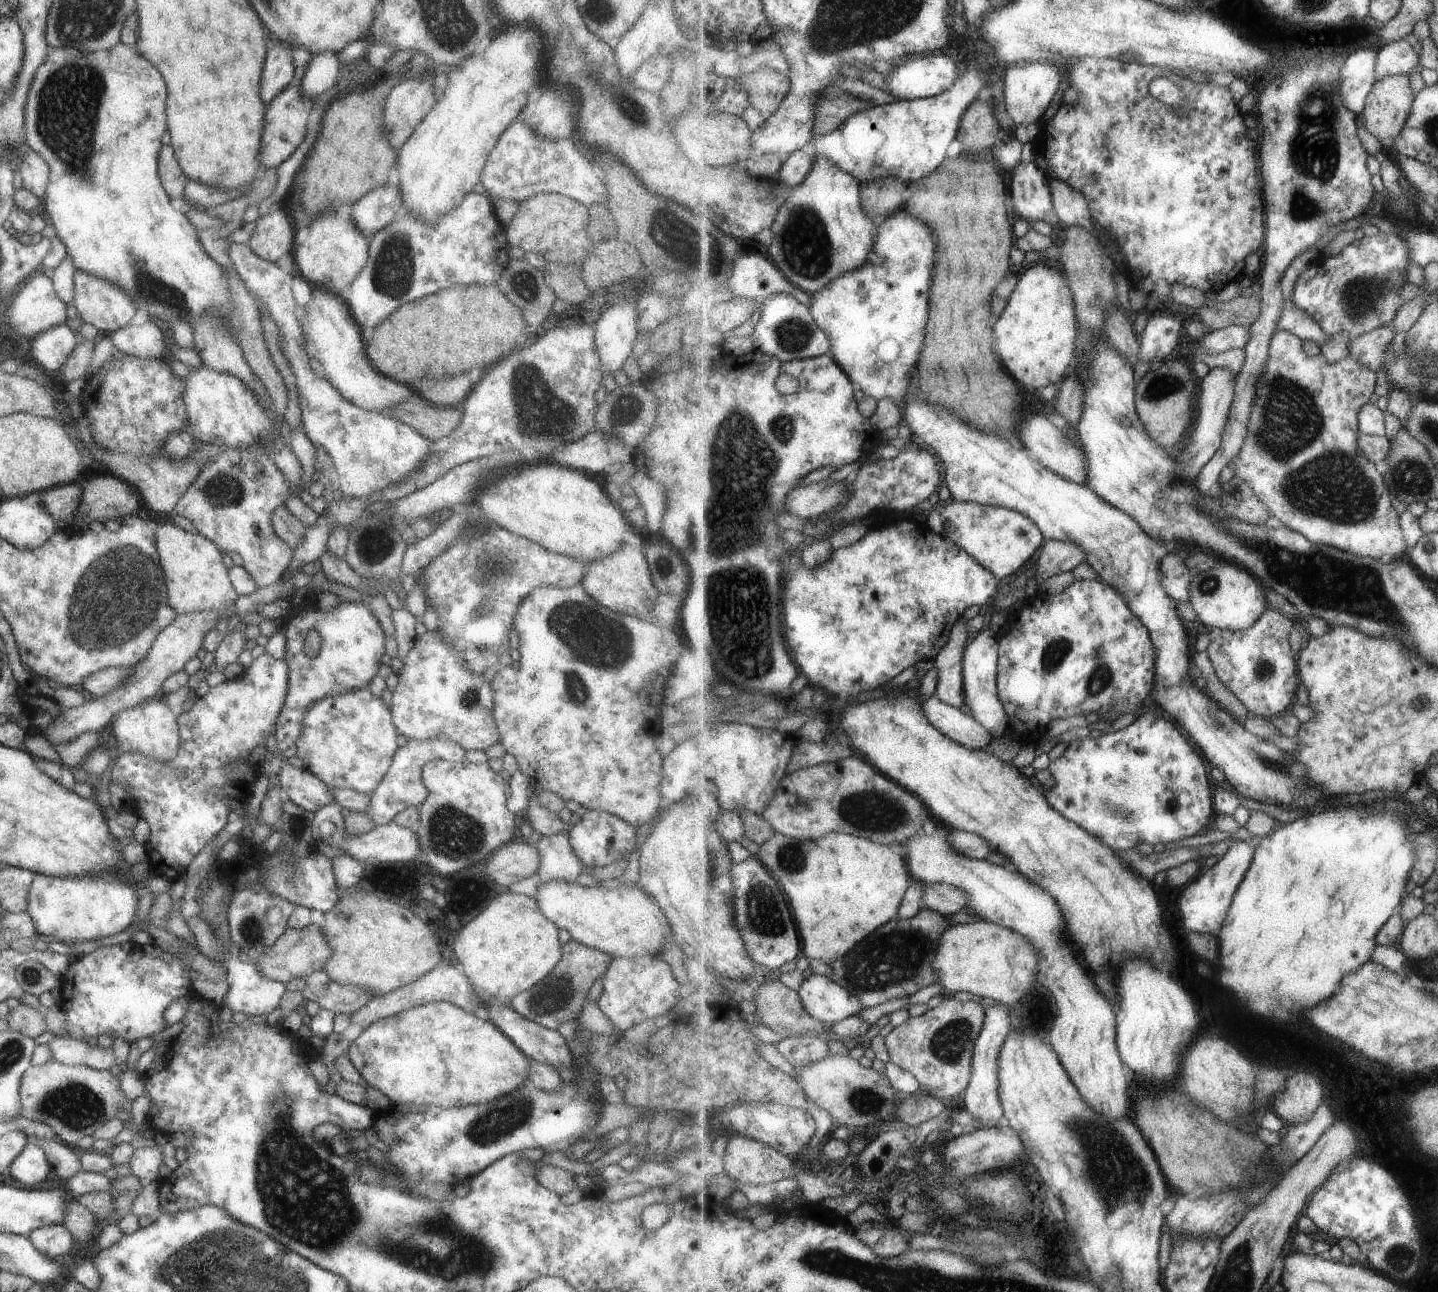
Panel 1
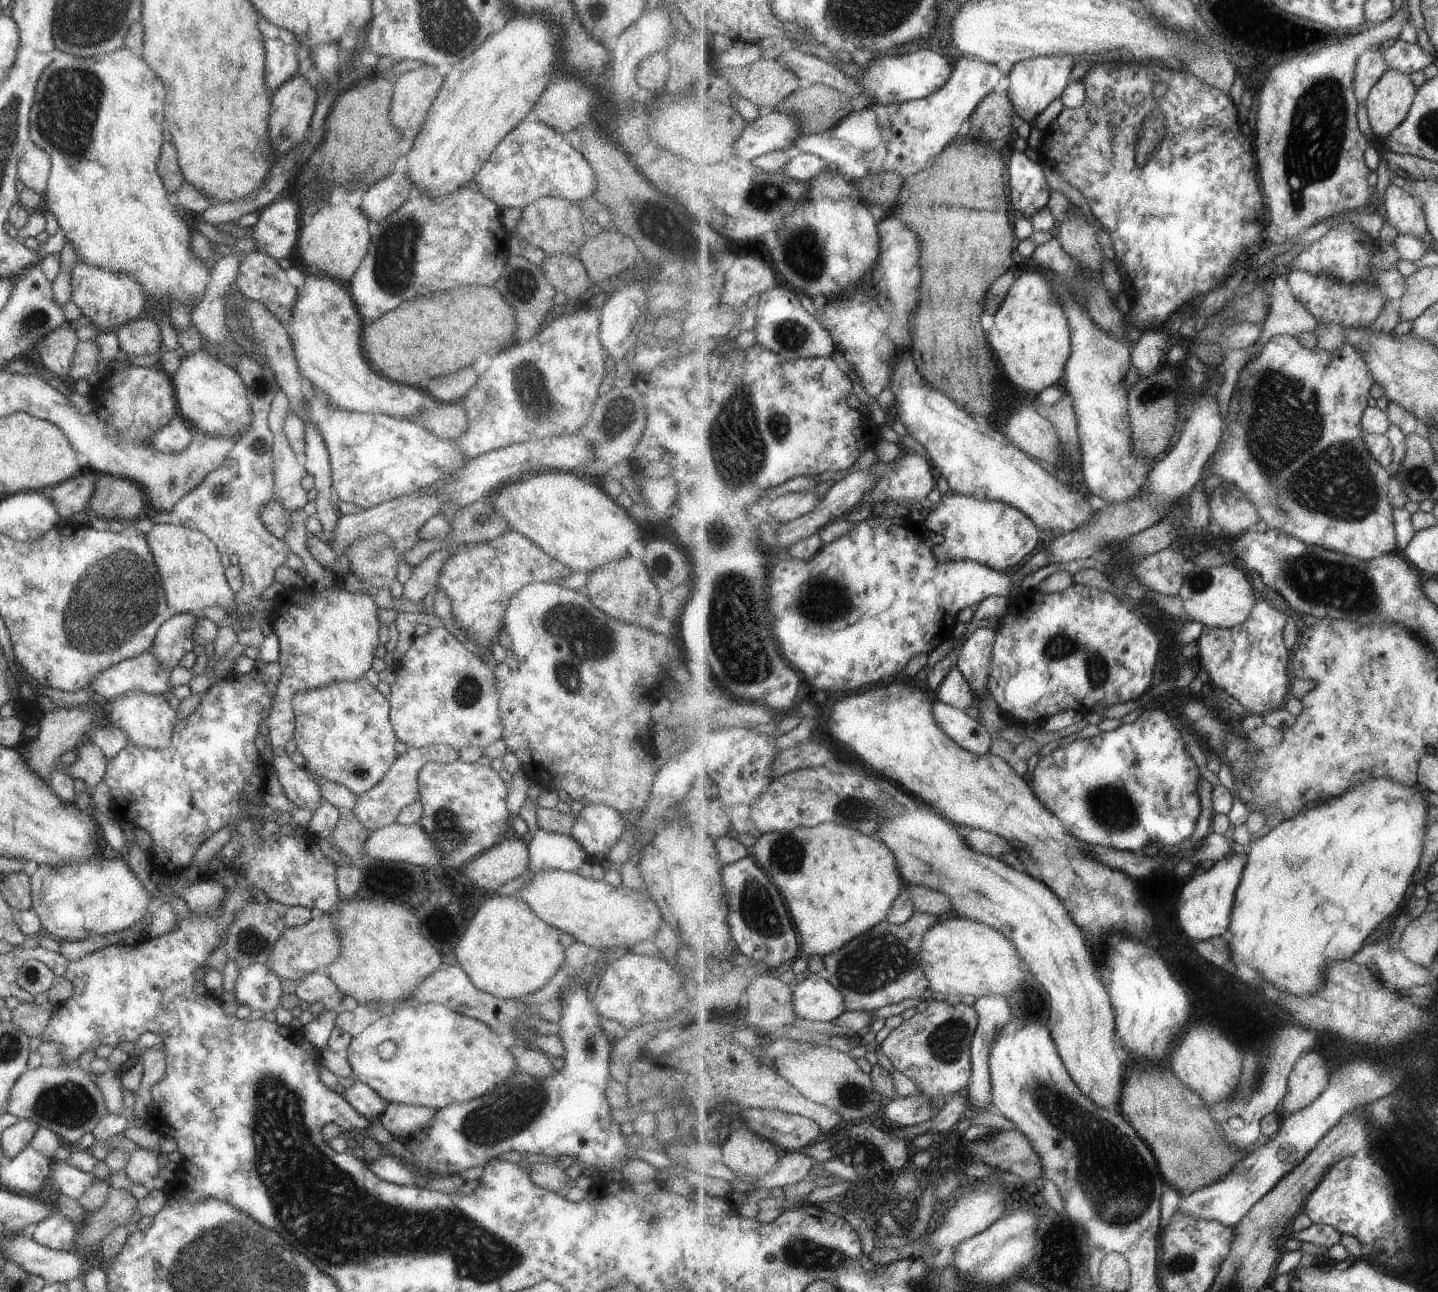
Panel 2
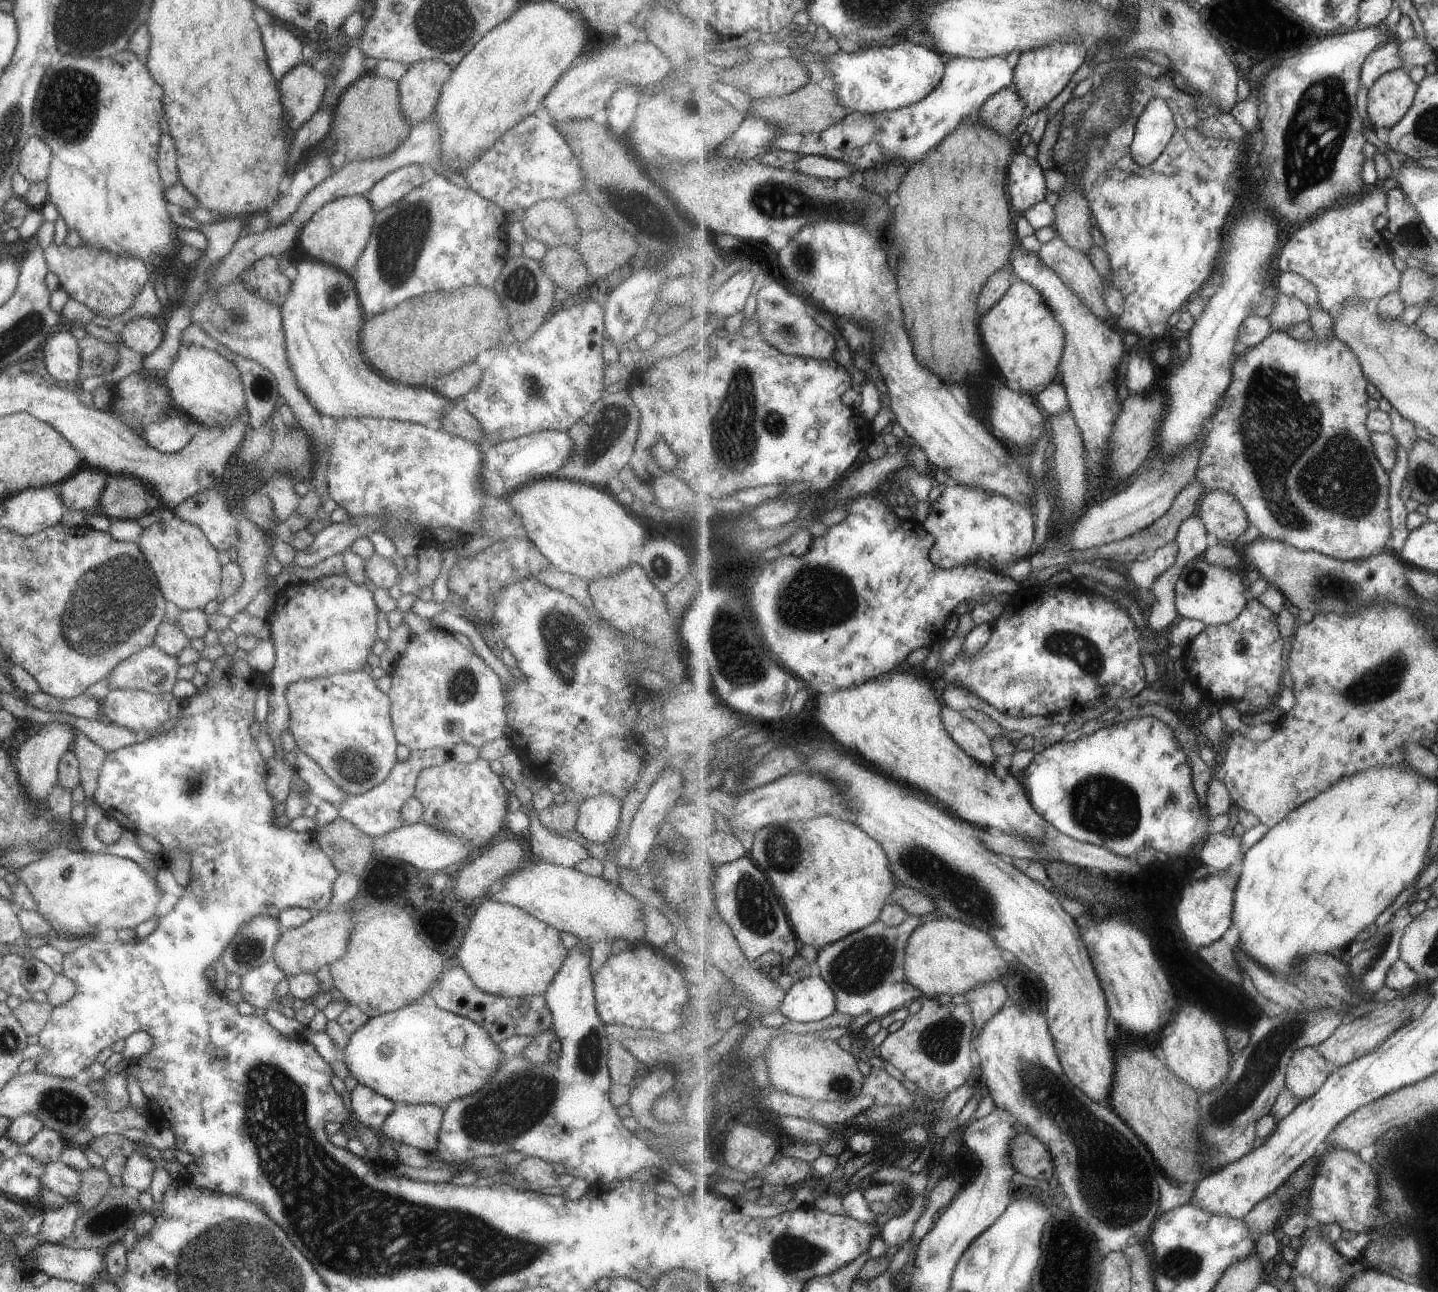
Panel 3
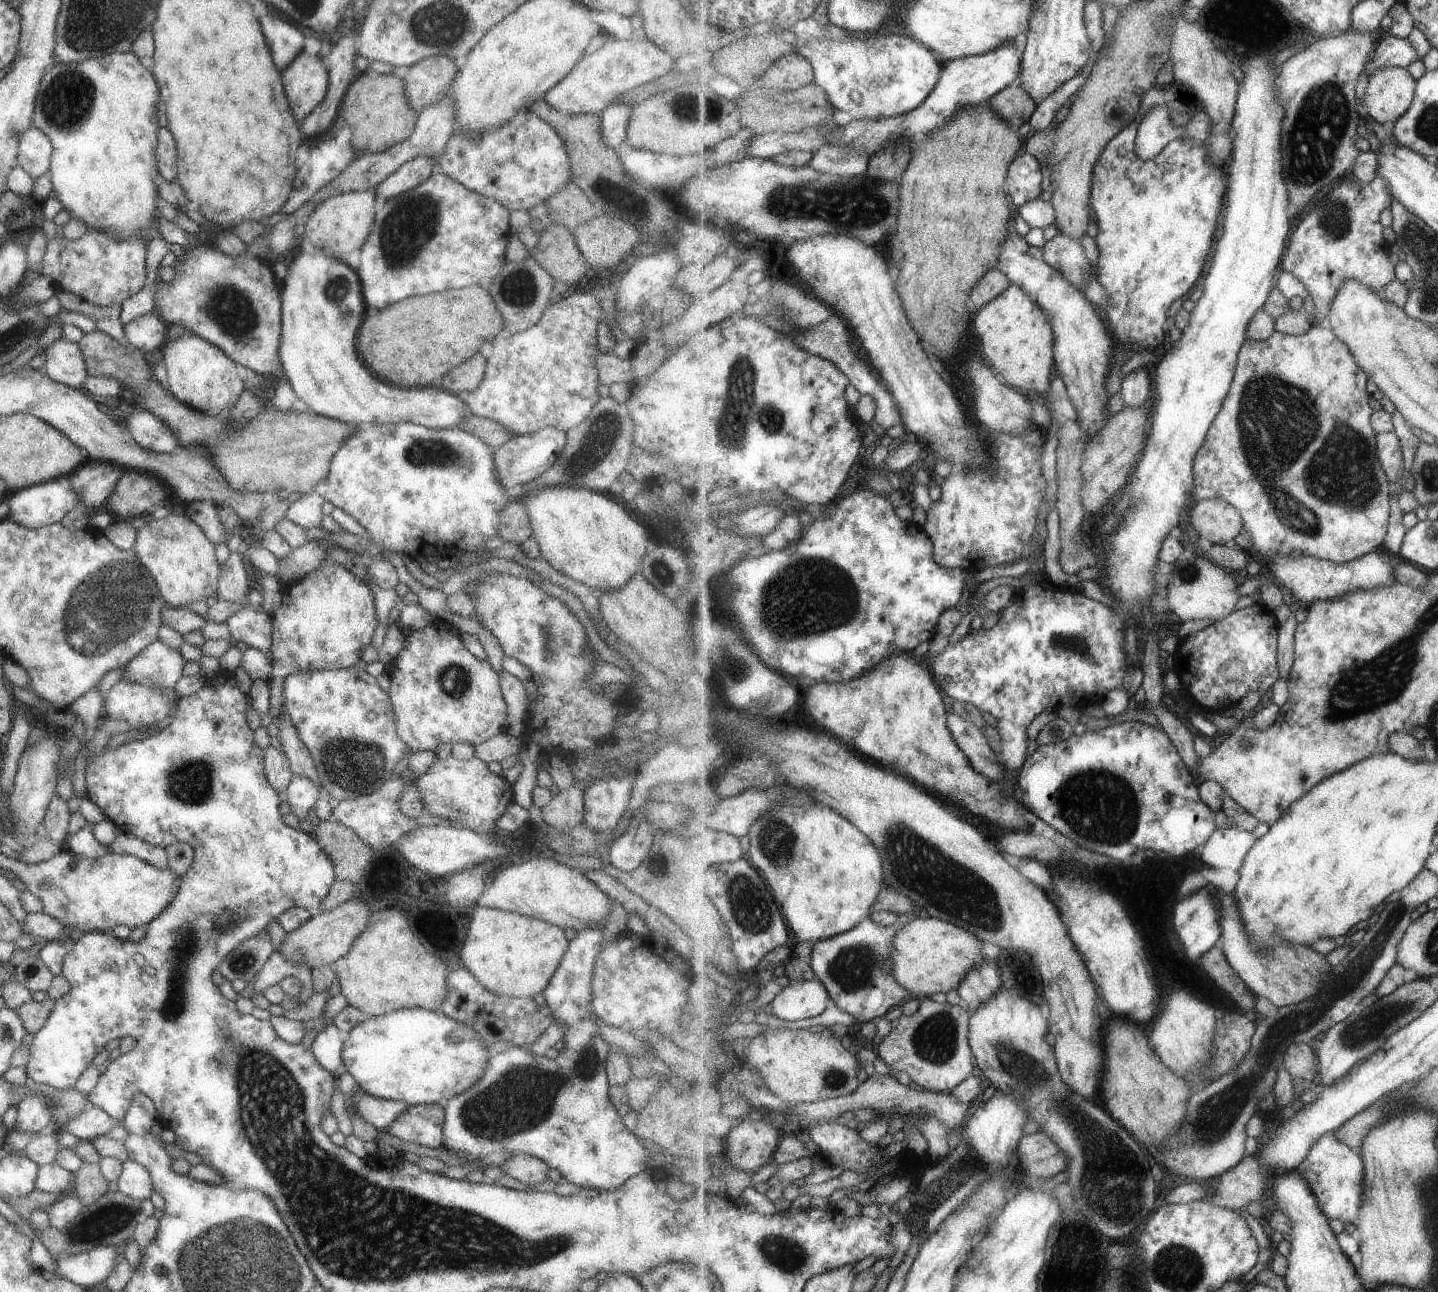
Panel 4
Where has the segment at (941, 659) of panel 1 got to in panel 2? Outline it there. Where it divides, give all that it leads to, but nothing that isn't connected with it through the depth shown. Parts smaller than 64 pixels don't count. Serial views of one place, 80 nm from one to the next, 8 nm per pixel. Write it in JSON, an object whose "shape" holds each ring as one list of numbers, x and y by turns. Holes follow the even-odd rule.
{"shape":[[958,662,948,670,948,673,938,685,936,696,939,701,956,706,961,710,967,710,971,706,978,708,981,702,981,696,971,688,969,681,958,667]]}

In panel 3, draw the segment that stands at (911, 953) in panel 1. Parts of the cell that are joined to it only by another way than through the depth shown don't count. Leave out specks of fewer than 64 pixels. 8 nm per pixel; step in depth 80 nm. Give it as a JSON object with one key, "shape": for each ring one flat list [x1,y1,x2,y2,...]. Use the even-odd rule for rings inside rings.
{"shape":[[917,915,896,927,877,921,818,952,815,969,834,988,839,1012,850,1016,870,1012,873,1019,881,1018,925,998,924,992,907,980,904,967,911,935,922,924]]}

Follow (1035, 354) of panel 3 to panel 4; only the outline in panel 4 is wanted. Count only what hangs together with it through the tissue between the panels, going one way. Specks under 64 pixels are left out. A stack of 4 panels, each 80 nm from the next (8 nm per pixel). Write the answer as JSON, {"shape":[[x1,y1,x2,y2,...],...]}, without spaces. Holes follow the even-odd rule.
{"shape":[[1013,283,1001,296,986,304,983,310,975,311,975,314,977,316,973,320,973,332,983,344,981,354,997,370,997,374,1001,374,1001,378,1007,382,1007,386,1011,386,1027,396,1041,396,1046,393,1056,377,1057,364,1054,357,1056,336,1054,326,1030,292,1027,292,1021,285]]}

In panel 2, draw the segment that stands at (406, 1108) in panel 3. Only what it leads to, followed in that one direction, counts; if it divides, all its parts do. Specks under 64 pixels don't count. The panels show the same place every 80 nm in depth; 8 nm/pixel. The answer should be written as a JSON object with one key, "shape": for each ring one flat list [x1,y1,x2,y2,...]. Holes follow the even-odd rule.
{"shape":[[388,1103,381,1112,381,1123,393,1138,405,1142,427,1126,428,1120,432,1120,435,1111,419,1105]]}

